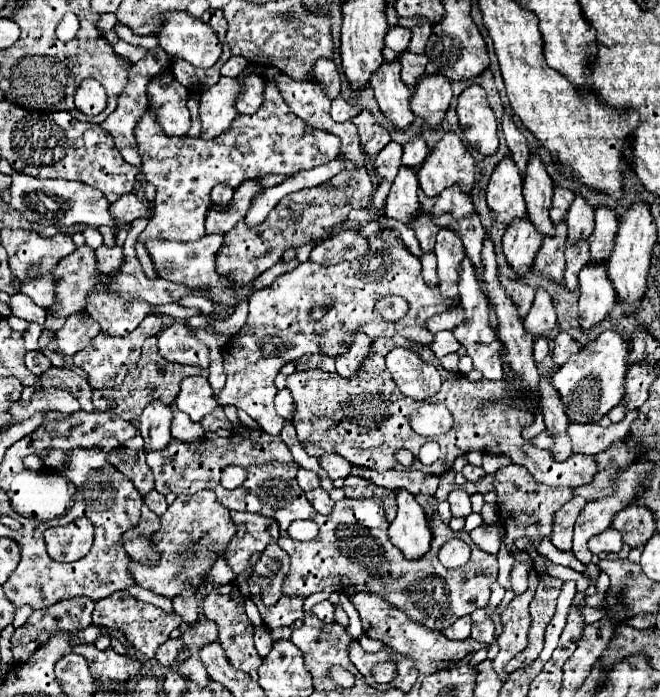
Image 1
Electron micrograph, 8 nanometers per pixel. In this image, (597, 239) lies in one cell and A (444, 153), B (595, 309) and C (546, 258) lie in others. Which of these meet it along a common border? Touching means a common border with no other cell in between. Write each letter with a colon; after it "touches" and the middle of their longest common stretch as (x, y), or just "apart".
A: apart
B: touches (598, 261)
C: apart

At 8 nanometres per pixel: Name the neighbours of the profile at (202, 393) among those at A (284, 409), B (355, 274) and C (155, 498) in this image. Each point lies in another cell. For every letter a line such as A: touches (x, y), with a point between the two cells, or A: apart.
A: apart
B: touches (216, 399)
C: apart

